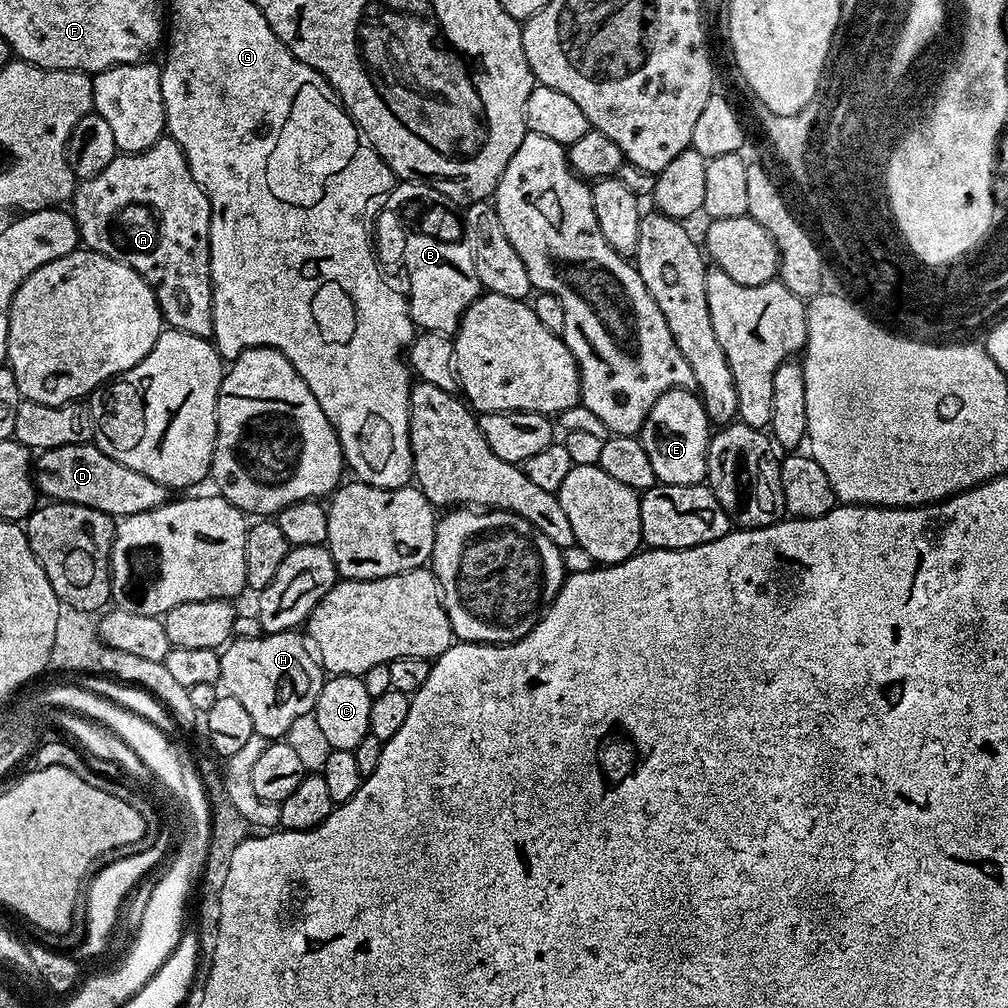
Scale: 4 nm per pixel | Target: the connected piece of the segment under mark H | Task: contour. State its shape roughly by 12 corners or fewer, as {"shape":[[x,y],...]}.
{"shape":[[293,630],[236,638],[223,691],[255,735],[287,737],[315,709],[321,661]]}

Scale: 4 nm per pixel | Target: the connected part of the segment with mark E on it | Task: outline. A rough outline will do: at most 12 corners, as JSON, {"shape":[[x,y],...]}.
{"shape":[[672,388],[638,433],[662,484],[708,474],[710,421]]}

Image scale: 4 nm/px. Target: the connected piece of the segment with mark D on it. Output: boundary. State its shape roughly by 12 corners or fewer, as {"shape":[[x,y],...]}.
{"shape":[[92,442],[43,449],[34,479],[49,501],[113,518],[169,489]]}

